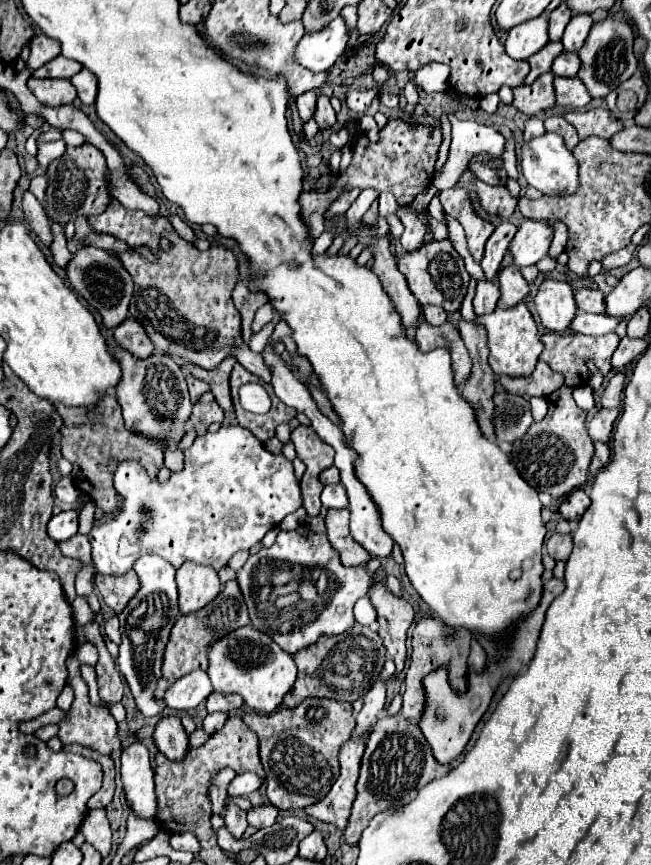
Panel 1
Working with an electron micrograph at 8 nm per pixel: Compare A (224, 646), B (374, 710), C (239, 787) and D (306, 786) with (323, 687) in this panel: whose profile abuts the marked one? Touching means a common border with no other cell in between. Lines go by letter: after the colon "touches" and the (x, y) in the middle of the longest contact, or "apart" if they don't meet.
A: touches (294, 680)
B: touches (377, 677)
C: apart
D: touches (300, 702)

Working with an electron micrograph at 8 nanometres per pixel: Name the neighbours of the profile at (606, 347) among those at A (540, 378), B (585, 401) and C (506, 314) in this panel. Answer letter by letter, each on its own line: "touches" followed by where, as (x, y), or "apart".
A: touches (553, 370)
B: touches (580, 386)
C: touches (543, 347)

